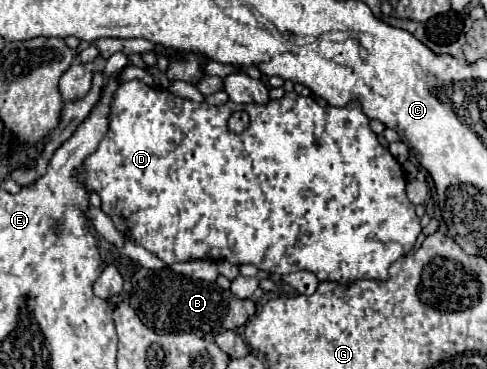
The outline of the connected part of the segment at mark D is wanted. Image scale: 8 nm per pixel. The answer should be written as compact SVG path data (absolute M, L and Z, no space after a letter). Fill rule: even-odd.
M130 80L118 86L112 98L108 122L110 122L108 132L100 140L98 150L82 162L76 174L84 178L84 188L88 192L96 192L100 196L102 210L112 218L116 230L122 232L126 240L146 248L166 264L190 262L192 258L208 258L210 250L206 248L204 240L210 234L210 228L216 228L228 234L230 250L234 252L230 262L234 262L236 266L254 264L258 270L264 270L270 274L290 274L290 272L308 270L308 272L314 272L320 282L328 280L340 286L350 286L352 282L358 282L358 280L378 280L378 282L388 280L390 264L396 262L400 256L408 254L420 234L420 220L414 212L414 204L406 196L407 180L404 170L398 164L398 160L388 152L388 148L380 144L378 136L370 130L368 126L370 120L362 112L360 102L348 102L342 108L334 108L334 106L322 108L312 98L304 98L304 96L298 96L296 92L288 92L284 98L270 100L266 106L260 106L260 104L242 106L231 101L222 106L210 106L206 102L198 104L198 102L174 96L172 92L152 88L142 80ZM237 111L246 111L250 114L250 126L242 134L232 134L228 130L228 118Z

